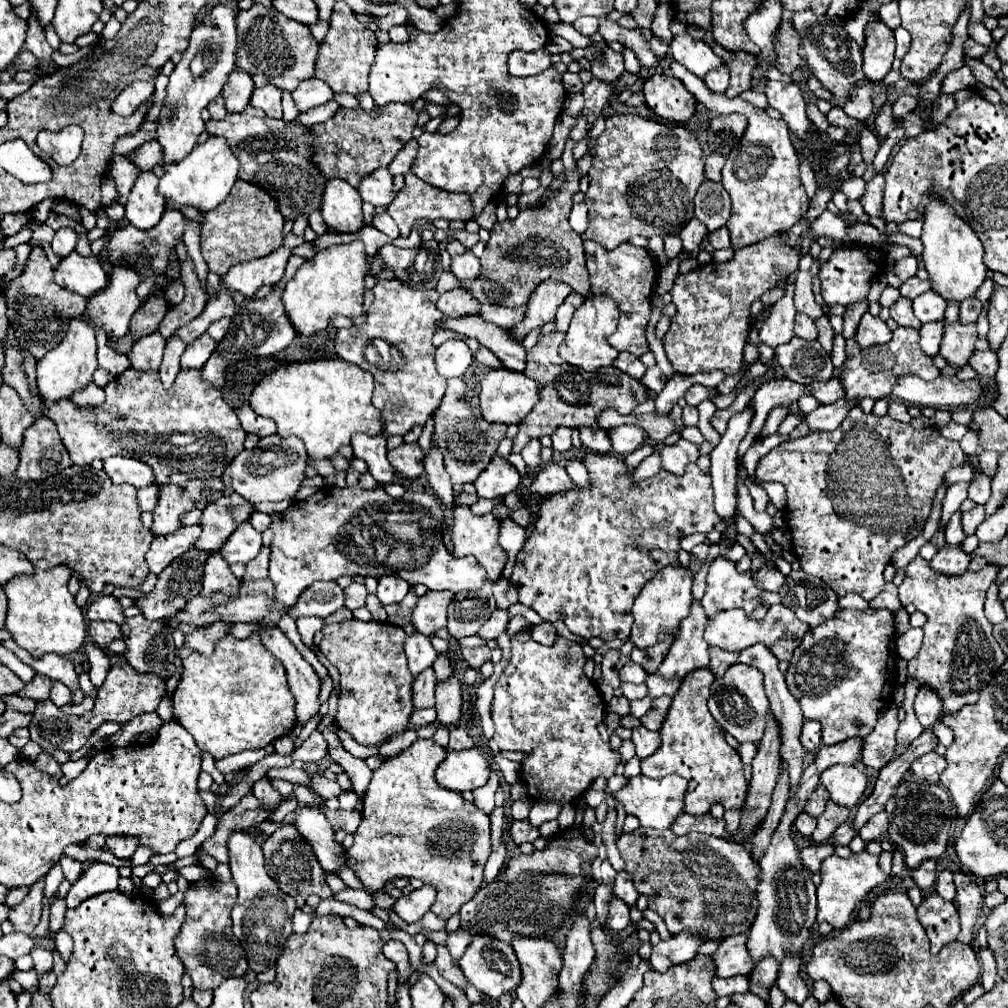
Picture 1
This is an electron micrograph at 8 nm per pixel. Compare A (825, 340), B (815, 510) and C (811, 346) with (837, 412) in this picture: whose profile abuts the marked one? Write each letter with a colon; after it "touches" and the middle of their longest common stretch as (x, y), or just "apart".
A: apart
B: touches (838, 426)
C: apart

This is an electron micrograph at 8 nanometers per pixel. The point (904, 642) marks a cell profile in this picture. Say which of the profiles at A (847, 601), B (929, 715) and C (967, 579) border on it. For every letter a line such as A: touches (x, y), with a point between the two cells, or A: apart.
A: apart
B: apart
C: touches (920, 645)

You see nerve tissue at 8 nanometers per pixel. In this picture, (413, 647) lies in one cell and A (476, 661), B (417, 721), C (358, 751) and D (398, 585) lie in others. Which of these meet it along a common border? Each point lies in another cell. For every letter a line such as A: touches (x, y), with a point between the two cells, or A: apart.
A: apart
B: apart
C: apart
D: apart

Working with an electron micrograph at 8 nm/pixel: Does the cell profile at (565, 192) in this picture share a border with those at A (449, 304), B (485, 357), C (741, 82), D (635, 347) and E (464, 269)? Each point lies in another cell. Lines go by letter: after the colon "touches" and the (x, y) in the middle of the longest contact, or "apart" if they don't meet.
A: touches (471, 294)
B: apart
C: apart
D: touches (586, 268)
E: touches (478, 274)

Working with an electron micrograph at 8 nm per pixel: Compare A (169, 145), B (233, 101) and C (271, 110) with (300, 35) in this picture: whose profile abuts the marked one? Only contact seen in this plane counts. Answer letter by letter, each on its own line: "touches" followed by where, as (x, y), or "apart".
A: touches (237, 40)
B: touches (247, 74)
C: touches (269, 83)

